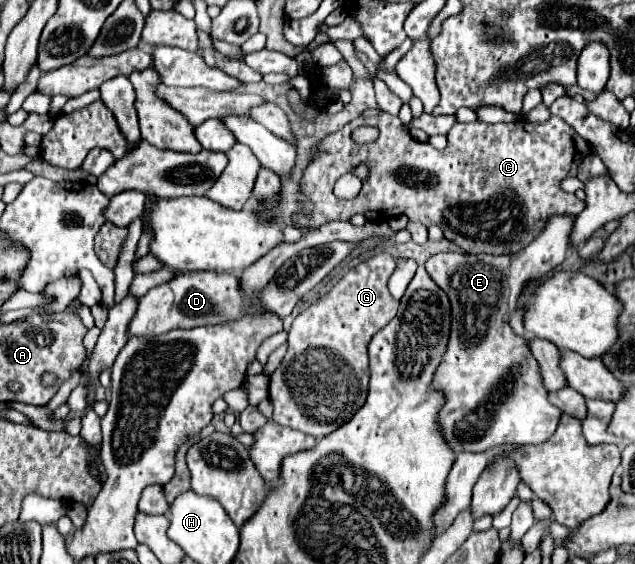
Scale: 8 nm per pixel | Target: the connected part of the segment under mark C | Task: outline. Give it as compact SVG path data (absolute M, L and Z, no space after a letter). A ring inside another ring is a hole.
M379 112L367 120L355 118L319 142L319 152L303 176L303 194L313 202L313 214L297 214L293 222L317 228L331 220L349 220L359 212L365 214L367 220L391 220L405 214L409 220L421 222L423 226L439 226L445 238L467 254L517 254L539 236L551 216L577 216L585 208L585 202L561 188L563 178L577 176L577 144L573 134L575 130L557 116L551 116L541 124L529 120L515 120L511 124L467 122L455 124L449 130L449 144L445 152L441 152L427 142L413 140L403 122L387 112ZM377 118L381 118L381 136L371 144L353 142L353 130L359 126L379 126ZM361 160L365 160L369 166L369 180L363 184L359 196L355 200L337 198L333 194L333 184L341 174L349 172Z

